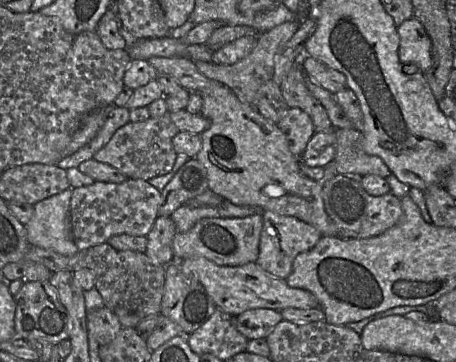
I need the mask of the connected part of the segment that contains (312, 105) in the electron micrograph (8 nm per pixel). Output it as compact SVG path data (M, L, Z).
M300 63L289 71L280 86L289 108L298 108L307 113L313 121L316 132L334 129L326 109L308 90L305 72Z

